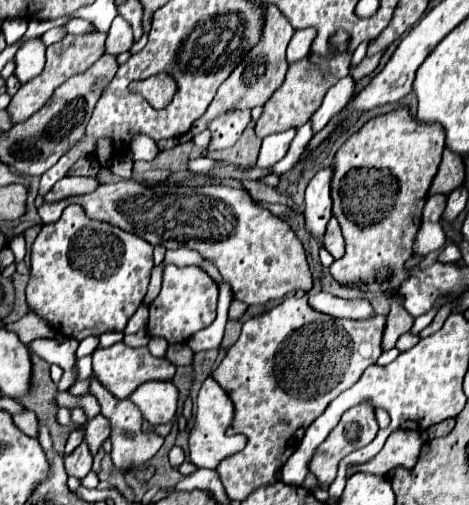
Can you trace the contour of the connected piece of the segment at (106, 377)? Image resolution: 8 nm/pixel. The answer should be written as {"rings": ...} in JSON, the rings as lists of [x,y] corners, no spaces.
{"rings":[[[116,343],[112,347],[106,349],[96,349],[92,355],[92,365],[94,365],[94,375],[96,379],[116,397],[116,399],[128,399],[132,391],[136,391],[136,387],[140,387],[140,383],[146,381],[172,381],[176,367],[168,361],[168,359],[158,359],[152,357],[148,347],[140,347],[140,349],[132,349],[126,347],[124,343]]]}

